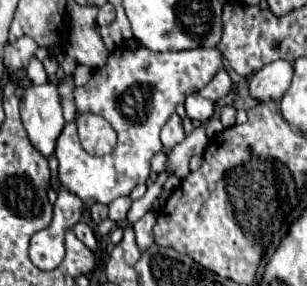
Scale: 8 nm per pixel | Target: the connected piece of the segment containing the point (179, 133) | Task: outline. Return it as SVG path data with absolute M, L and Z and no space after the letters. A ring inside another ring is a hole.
M174 113L168 123L162 127L162 133L160 133L160 139L162 139L162 145L172 149L174 145L178 145L180 141L184 141L184 129L182 129L182 119L178 113Z

